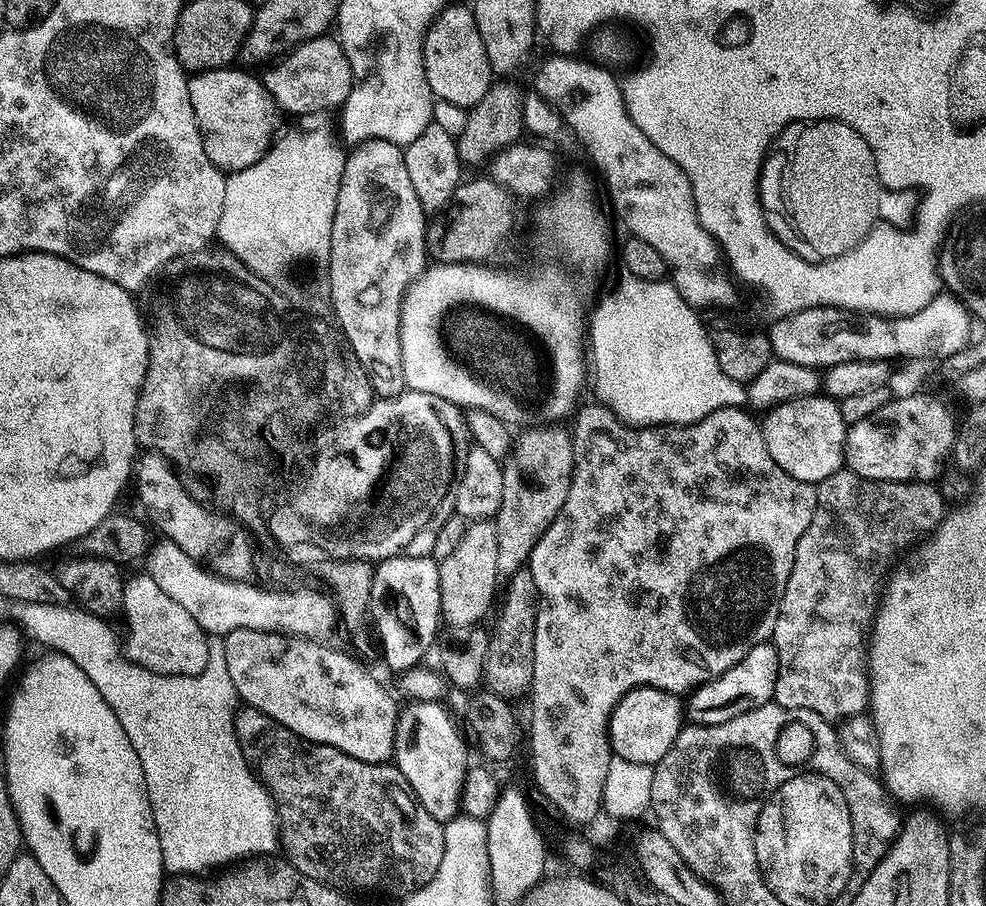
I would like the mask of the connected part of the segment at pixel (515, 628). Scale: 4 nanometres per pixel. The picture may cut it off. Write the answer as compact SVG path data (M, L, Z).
M525 566L507 577L508 589L503 589L499 601L500 613L496 621L490 624L488 649L484 663L483 683L487 691L505 698L513 698L532 687L534 674L534 626L536 625L536 606L538 597L534 578Z

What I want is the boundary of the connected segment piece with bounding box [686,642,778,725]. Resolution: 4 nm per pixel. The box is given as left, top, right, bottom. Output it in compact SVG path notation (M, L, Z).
M771 642L754 646L730 670L726 670L716 680L711 680L698 688L693 688L686 700L686 716L693 725L721 724L746 714L758 706L769 703L774 694L774 682L778 678L778 654Z

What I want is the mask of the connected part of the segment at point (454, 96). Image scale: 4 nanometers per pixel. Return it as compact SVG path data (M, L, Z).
M449 3L443 8L432 25L428 27L428 33L424 39L424 65L426 66L426 82L430 82L430 90L436 100L445 100L454 106L471 110L490 91L494 83L494 70L490 66L490 58L486 58L486 46L482 42L482 34L479 33L476 13L471 7L464 4Z

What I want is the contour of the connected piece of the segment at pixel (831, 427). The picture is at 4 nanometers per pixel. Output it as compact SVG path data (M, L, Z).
M827 394L803 396L797 400L787 400L767 409L762 416L762 427L766 438L766 450L770 450L770 458L786 470L794 478L807 484L819 485L821 480L830 478L830 474L841 471L845 467L844 443L848 437L849 425L844 423L839 403Z

